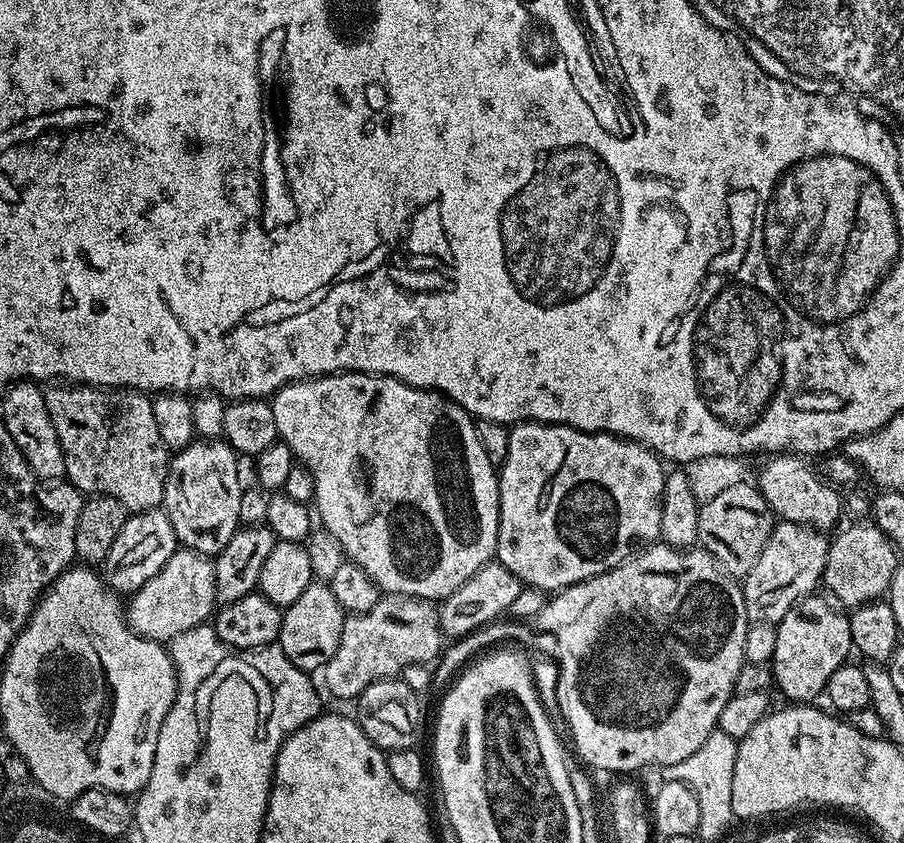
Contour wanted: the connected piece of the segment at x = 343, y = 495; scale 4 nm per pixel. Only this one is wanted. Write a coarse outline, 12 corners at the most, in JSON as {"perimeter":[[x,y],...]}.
{"perimeter":[[435,390],[271,397],[323,531],[381,593],[493,563],[500,477]]}

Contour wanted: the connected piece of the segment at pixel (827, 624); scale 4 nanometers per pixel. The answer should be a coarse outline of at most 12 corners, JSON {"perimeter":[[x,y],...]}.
{"perimeter":[[809,594],[776,625],[775,687],[815,701],[853,655],[848,616]]}

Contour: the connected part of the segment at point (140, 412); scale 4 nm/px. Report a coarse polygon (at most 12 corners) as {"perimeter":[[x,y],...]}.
{"perimeter":[[44,392],[67,483],[129,513],[164,503],[151,399]]}

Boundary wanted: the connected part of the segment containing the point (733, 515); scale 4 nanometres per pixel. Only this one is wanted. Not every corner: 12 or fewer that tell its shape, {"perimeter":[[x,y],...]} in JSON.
{"perimeter":[[755,483],[700,505],[698,544],[733,578],[774,527]]}

